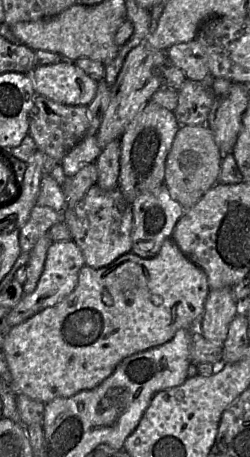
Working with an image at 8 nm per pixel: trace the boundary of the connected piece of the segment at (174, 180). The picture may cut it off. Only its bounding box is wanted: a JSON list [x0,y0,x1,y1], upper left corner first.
[164,125,223,209]

